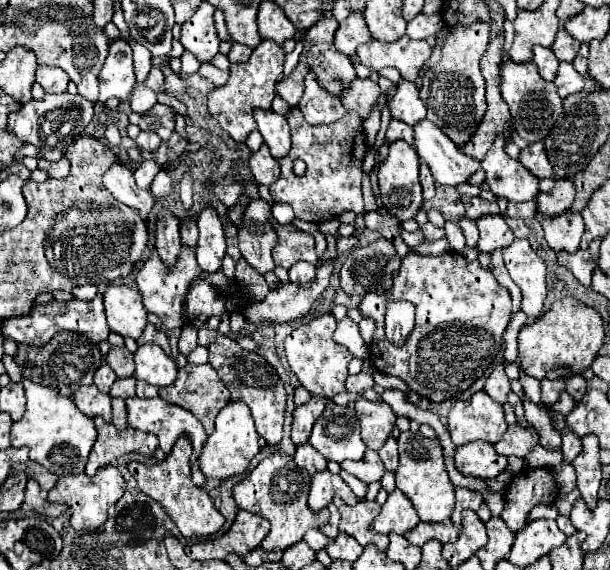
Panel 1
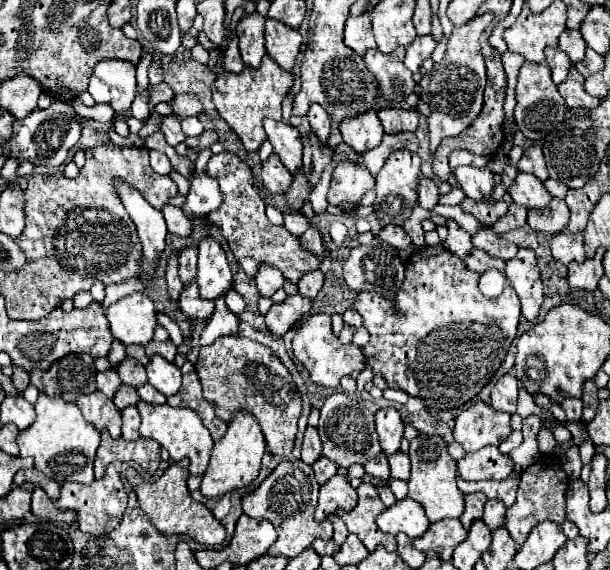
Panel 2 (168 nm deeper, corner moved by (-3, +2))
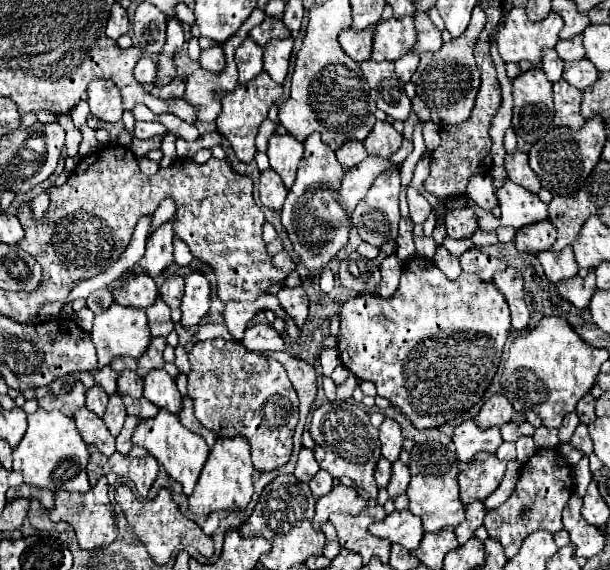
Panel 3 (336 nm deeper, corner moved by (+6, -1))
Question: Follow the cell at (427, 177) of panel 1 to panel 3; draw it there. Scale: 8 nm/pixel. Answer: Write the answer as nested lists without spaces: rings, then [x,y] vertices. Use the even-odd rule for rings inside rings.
[[[408,187],[408,205],[410,205],[412,223],[424,223],[428,219],[430,203],[414,187]]]

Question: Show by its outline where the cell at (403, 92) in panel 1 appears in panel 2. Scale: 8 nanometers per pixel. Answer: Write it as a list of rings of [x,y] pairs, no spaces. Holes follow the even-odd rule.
[[[387,108],[387,110],[379,110],[379,118],[383,122],[383,130],[385,134],[395,134],[395,132],[415,132],[417,124],[419,124],[419,116],[415,108],[403,110],[403,108]]]

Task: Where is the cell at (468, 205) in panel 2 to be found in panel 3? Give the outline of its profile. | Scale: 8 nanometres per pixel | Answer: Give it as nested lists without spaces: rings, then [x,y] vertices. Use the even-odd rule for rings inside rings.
[[[458,207],[458,209],[450,209],[446,213],[446,233],[452,239],[472,237],[476,229],[478,229],[476,215],[470,207]]]

